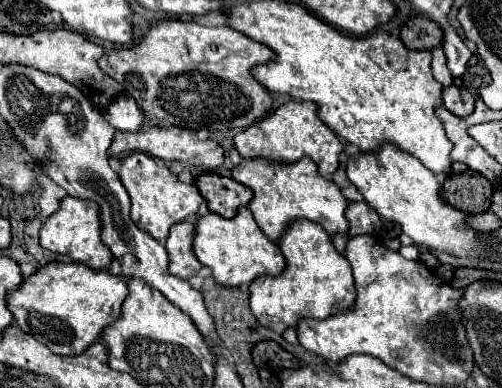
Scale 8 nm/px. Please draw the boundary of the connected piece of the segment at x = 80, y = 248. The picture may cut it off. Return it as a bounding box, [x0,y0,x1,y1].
[39,196,113,270]

